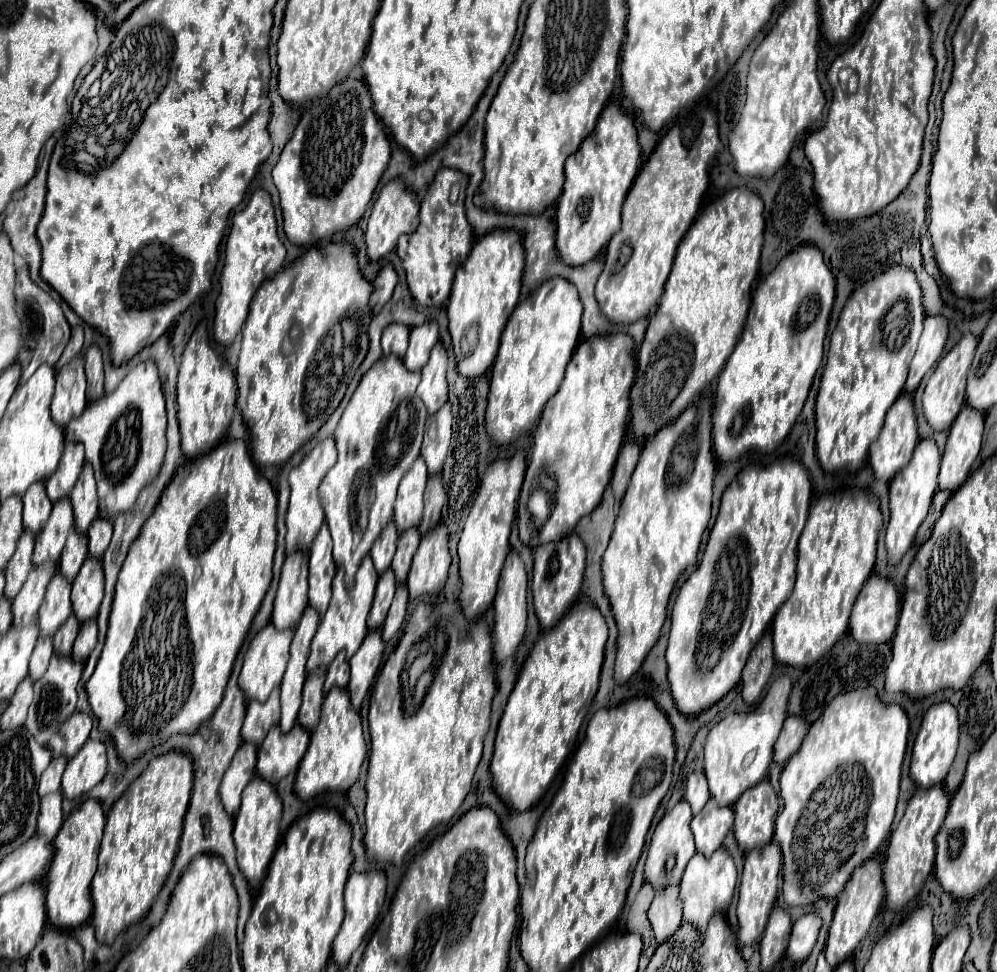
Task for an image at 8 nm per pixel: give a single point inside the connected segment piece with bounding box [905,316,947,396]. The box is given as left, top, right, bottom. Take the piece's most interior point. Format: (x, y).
(934, 336)

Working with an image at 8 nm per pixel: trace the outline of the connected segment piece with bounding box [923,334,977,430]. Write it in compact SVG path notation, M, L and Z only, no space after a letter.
M965 334L955 344L955 348L945 358L941 358L935 372L927 380L925 394L923 394L923 414L933 430L949 430L953 420L957 418L957 412L965 404L965 382L967 382L969 366L973 362L975 348L977 348L977 338L973 334Z

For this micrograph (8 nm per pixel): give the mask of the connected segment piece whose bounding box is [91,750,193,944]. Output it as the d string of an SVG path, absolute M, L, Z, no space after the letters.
M173 750L153 758L147 770L135 782L131 782L127 792L113 804L107 816L105 836L101 842L103 850L99 852L99 866L91 882L91 900L93 900L91 922L99 942L113 944L117 934L121 934L131 924L137 924L153 906L175 860L175 852L183 828L183 816L189 806L191 784L193 784L193 760L187 754Z

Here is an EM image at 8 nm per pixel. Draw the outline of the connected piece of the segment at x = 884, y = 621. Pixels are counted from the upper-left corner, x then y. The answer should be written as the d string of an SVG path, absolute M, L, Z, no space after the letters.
M869 576L865 586L861 588L849 622L849 632L859 644L883 644L889 642L895 634L895 626L899 620L899 592L895 584L881 576Z

